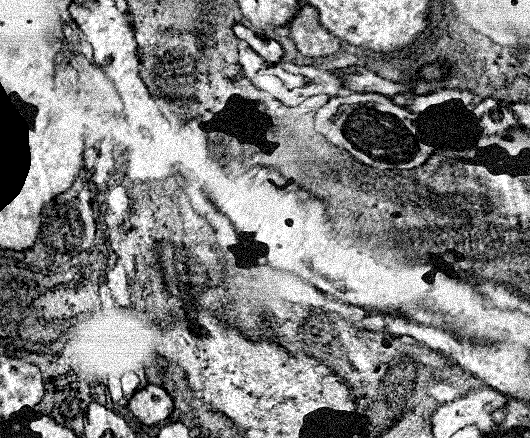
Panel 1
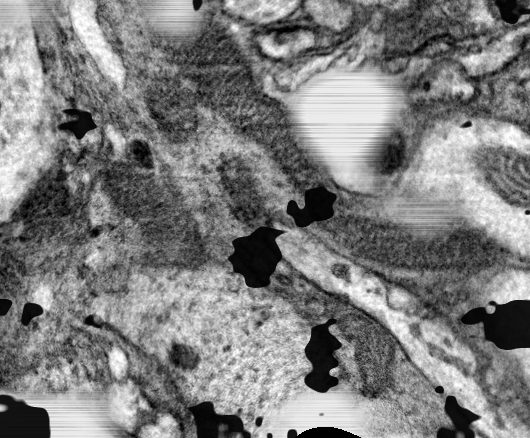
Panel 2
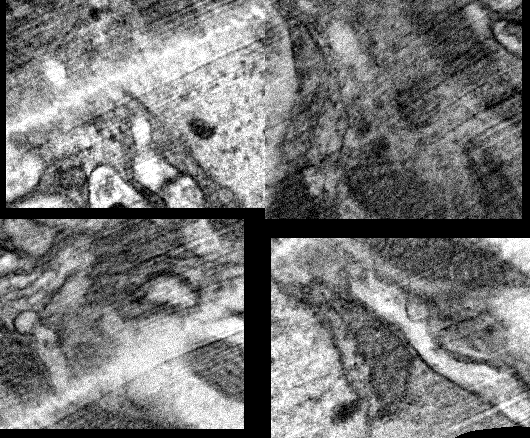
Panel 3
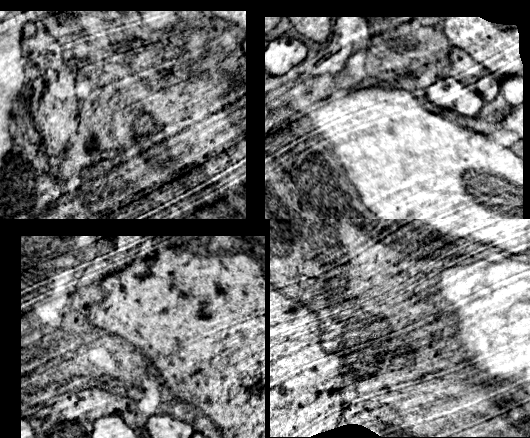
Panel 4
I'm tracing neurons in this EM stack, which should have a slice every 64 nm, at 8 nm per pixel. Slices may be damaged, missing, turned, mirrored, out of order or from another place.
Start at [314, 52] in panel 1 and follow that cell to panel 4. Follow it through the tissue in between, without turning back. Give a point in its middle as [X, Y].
[315, 22]

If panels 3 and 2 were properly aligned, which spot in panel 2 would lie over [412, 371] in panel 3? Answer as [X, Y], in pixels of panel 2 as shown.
[392, 357]

